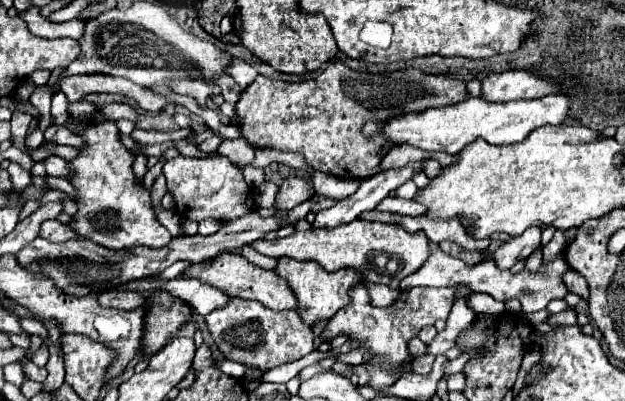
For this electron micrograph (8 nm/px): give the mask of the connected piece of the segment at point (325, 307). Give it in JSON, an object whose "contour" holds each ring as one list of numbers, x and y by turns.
{"contour":[[290,257,278,259,276,273,280,277,284,277,290,283,290,287,294,289,298,303,302,305,300,317,306,319,308,325,312,325,316,321,326,321,326,319,334,317,334,313,344,309,350,303,350,295,348,295,350,287,354,287,362,281,362,273,358,273,356,269,346,267,346,269,338,269,338,271,326,271,316,261,296,261]]}

